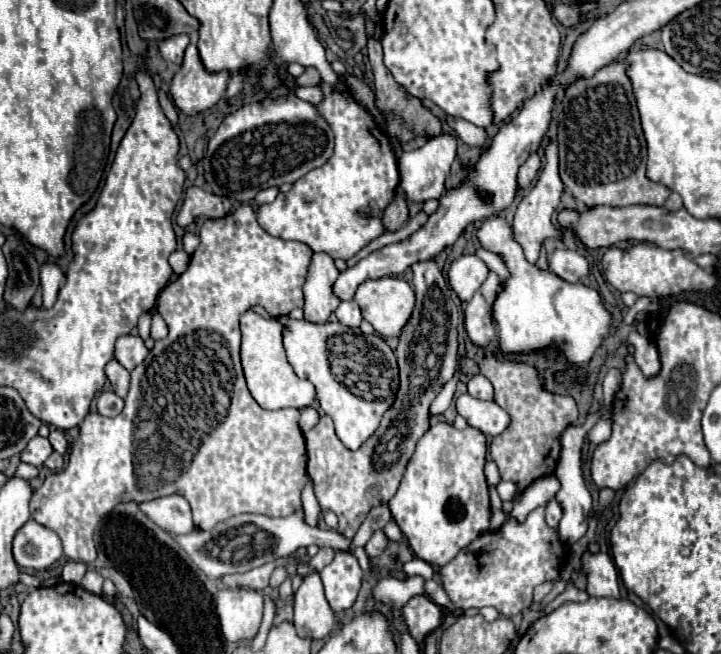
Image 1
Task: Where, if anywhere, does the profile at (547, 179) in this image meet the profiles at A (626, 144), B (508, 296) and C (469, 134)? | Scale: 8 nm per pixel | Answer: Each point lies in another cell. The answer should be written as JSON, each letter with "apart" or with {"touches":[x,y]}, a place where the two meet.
{"A":{"touches":[558,170]},"B":{"touches":[521,247]},"C":"apart"}

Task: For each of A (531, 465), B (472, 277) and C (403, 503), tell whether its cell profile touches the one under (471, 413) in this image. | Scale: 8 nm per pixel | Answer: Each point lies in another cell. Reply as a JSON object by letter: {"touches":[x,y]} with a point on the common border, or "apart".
{"A":{"touches":[506,412]},"B":"apart","C":{"touches":[477,429]}}

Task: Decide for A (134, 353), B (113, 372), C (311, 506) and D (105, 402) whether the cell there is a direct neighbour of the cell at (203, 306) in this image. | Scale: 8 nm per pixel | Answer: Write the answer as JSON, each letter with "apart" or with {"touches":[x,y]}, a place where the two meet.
{"A":{"touches":[140,363]},"B":{"touches":[128,385]},"C":{"touches":[301,495]},"D":{"touches":[110,416]}}

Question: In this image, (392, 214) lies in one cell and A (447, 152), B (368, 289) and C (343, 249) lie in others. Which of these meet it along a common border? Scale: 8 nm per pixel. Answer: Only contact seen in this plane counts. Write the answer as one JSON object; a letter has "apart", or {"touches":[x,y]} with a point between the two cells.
{"A":{"touches":[404,193]},"B":"apart","C":{"touches":[386,207]}}

